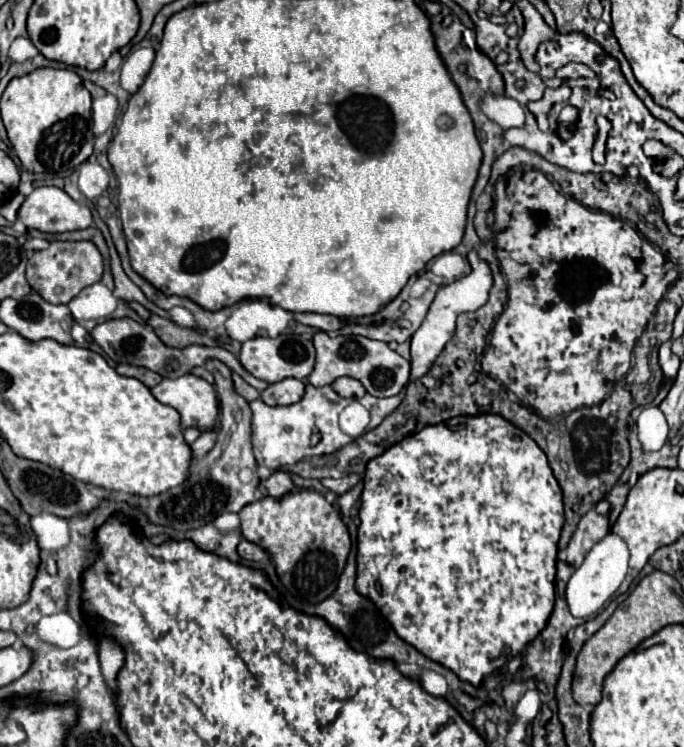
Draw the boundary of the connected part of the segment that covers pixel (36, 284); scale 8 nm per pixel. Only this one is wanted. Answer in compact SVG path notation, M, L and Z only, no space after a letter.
M52 242L46 250L34 252L26 268L28 284L52 304L68 304L82 288L100 282L102 256L92 242Z

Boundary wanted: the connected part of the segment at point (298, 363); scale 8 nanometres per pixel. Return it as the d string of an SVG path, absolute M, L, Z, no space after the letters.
M280 334L278 338L252 338L242 344L240 364L256 378L266 382L280 382L284 378L306 380L314 368L314 346L312 340L306 340L296 334Z

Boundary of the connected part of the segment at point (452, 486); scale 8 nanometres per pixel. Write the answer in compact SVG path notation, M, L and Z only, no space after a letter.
M478 414L478 416L456 416L448 422L426 426L424 430L406 436L384 454L372 458L366 466L362 506L360 506L360 528L358 528L358 578L356 590L368 596L386 620L396 628L396 634L412 644L418 652L430 660L452 670L460 680L480 686L484 676L494 674L500 666L510 662L522 648L534 640L554 608L554 576L558 555L560 530L564 524L562 492L560 484L548 466L548 460L540 446L518 426L502 418L500 414Z

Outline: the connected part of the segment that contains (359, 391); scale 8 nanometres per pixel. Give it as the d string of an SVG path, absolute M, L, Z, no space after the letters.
M338 378L336 382L332 382L332 388L342 398L356 398L356 400L360 400L366 394L364 386L358 380L354 380L354 378Z

